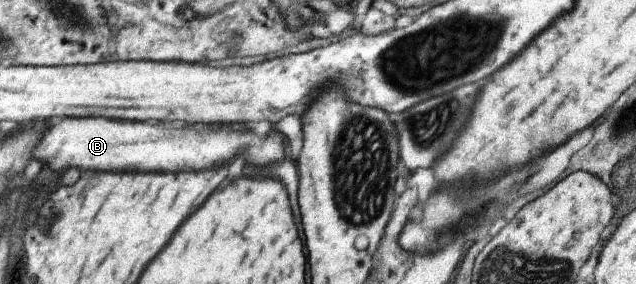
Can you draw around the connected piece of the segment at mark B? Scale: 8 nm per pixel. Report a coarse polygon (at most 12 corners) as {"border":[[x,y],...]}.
{"border":[[61,119],[53,171],[201,171],[285,153],[277,131]]}

